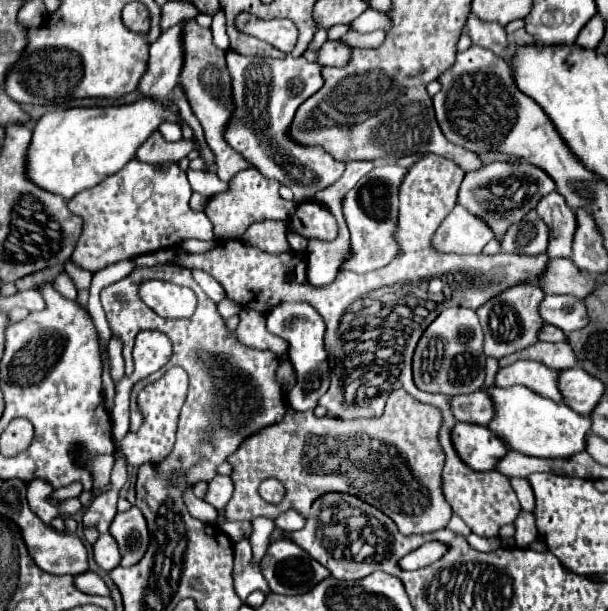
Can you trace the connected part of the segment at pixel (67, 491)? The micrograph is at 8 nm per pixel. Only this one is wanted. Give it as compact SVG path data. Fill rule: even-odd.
M72 482L70 486L64 486L64 488L60 488L58 492L54 492L54 494L52 494L52 498L56 498L56 500L60 502L60 500L66 500L66 498L78 496L80 492L82 492L82 486L78 486L78 482Z

